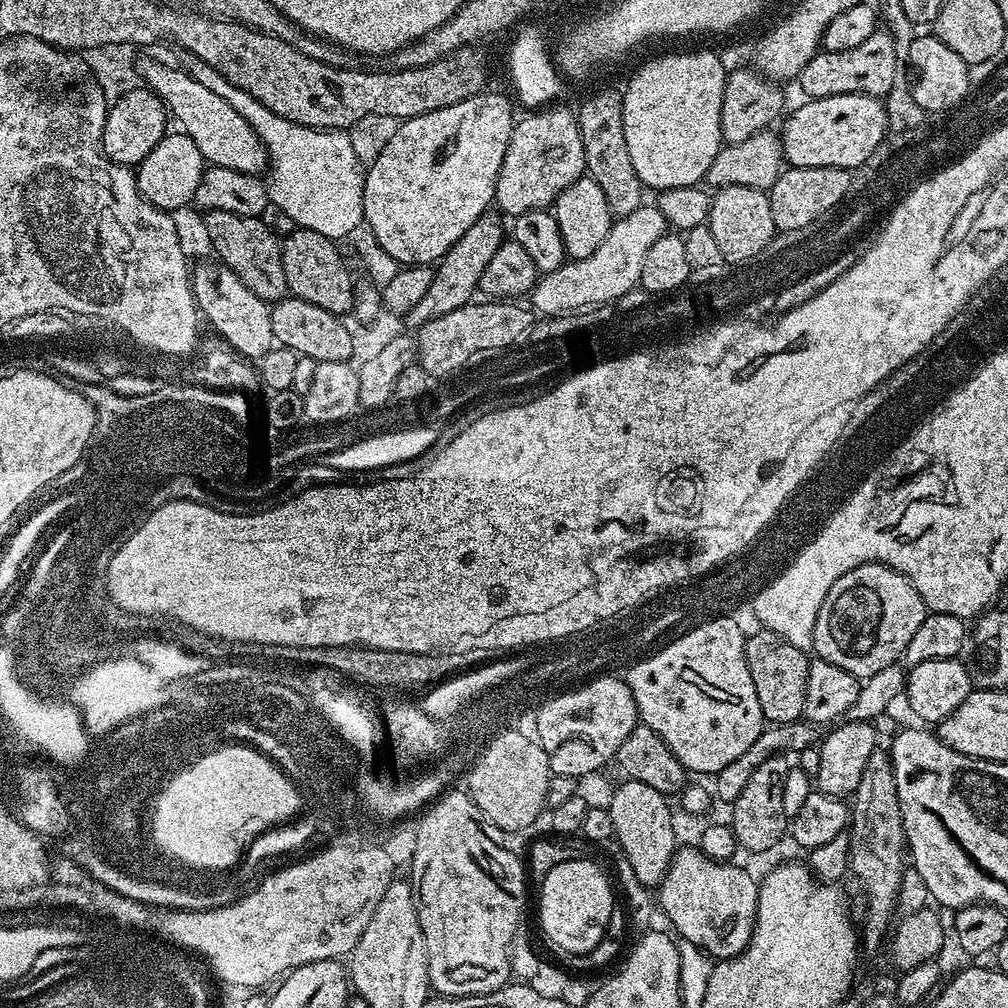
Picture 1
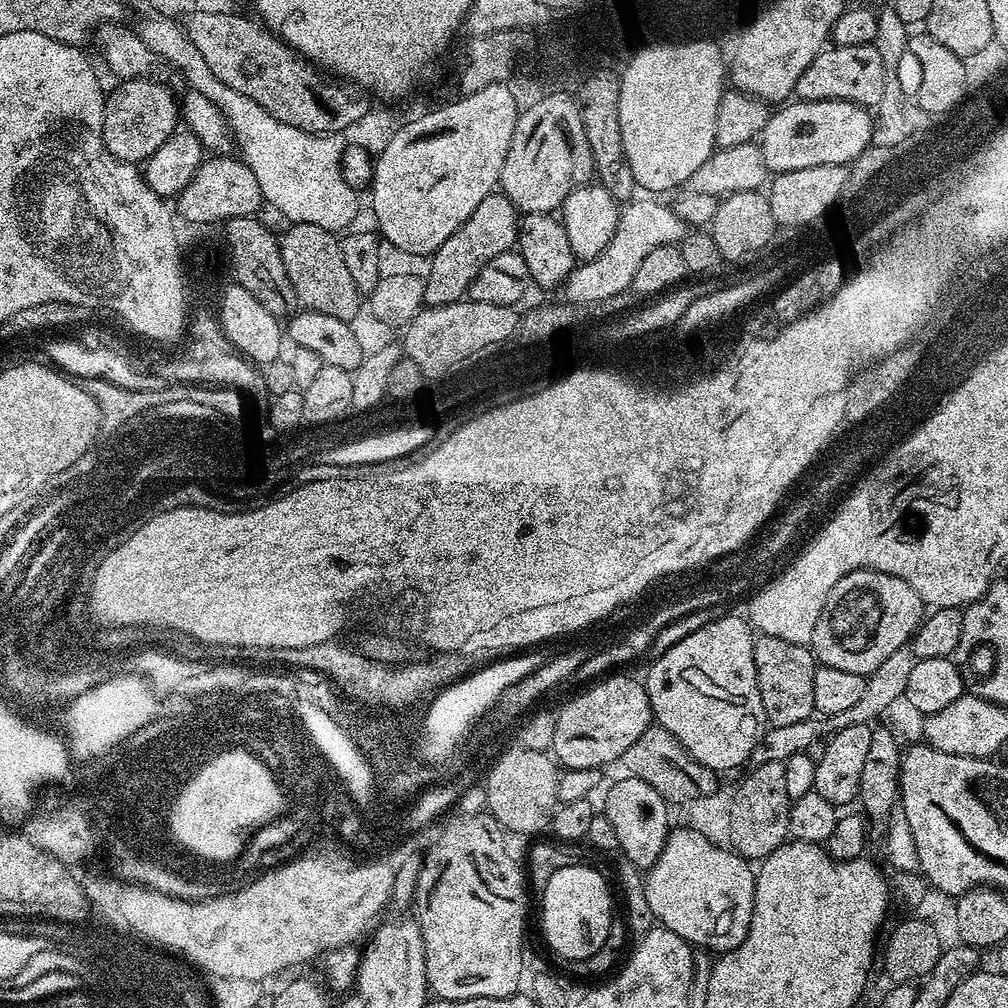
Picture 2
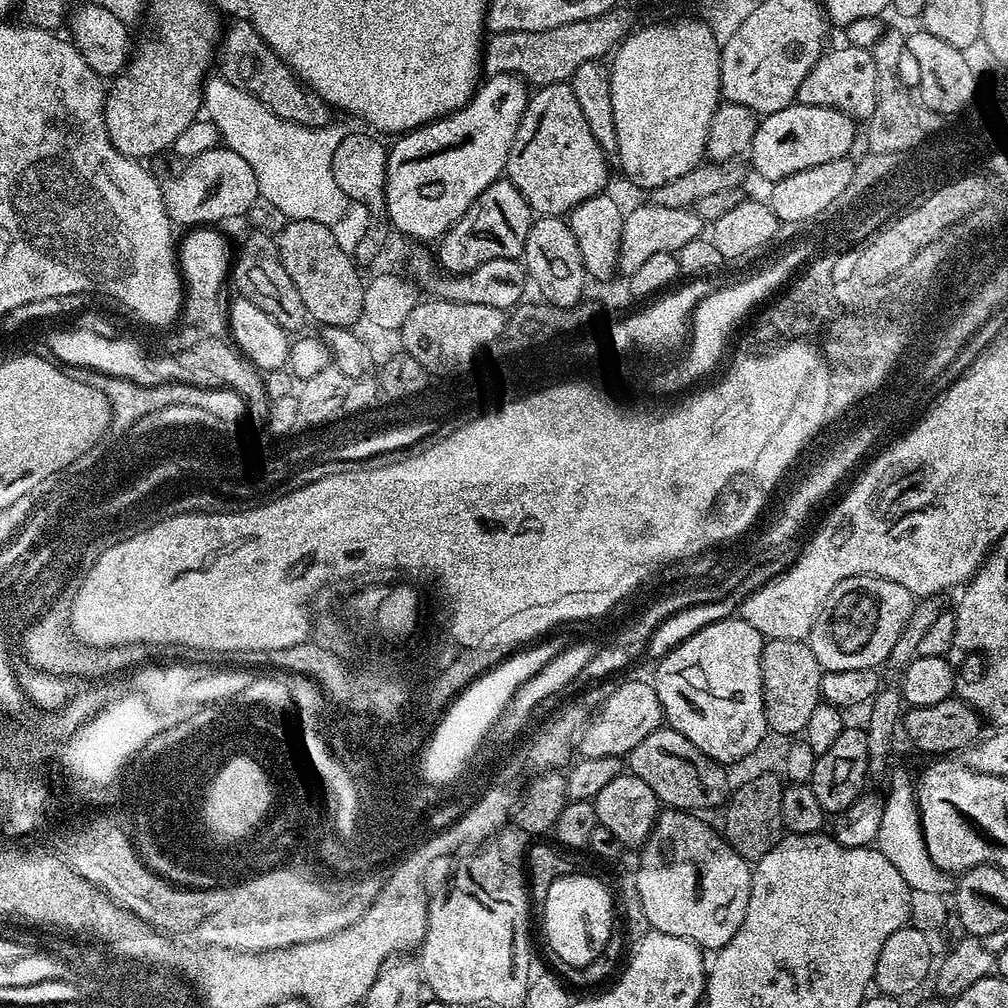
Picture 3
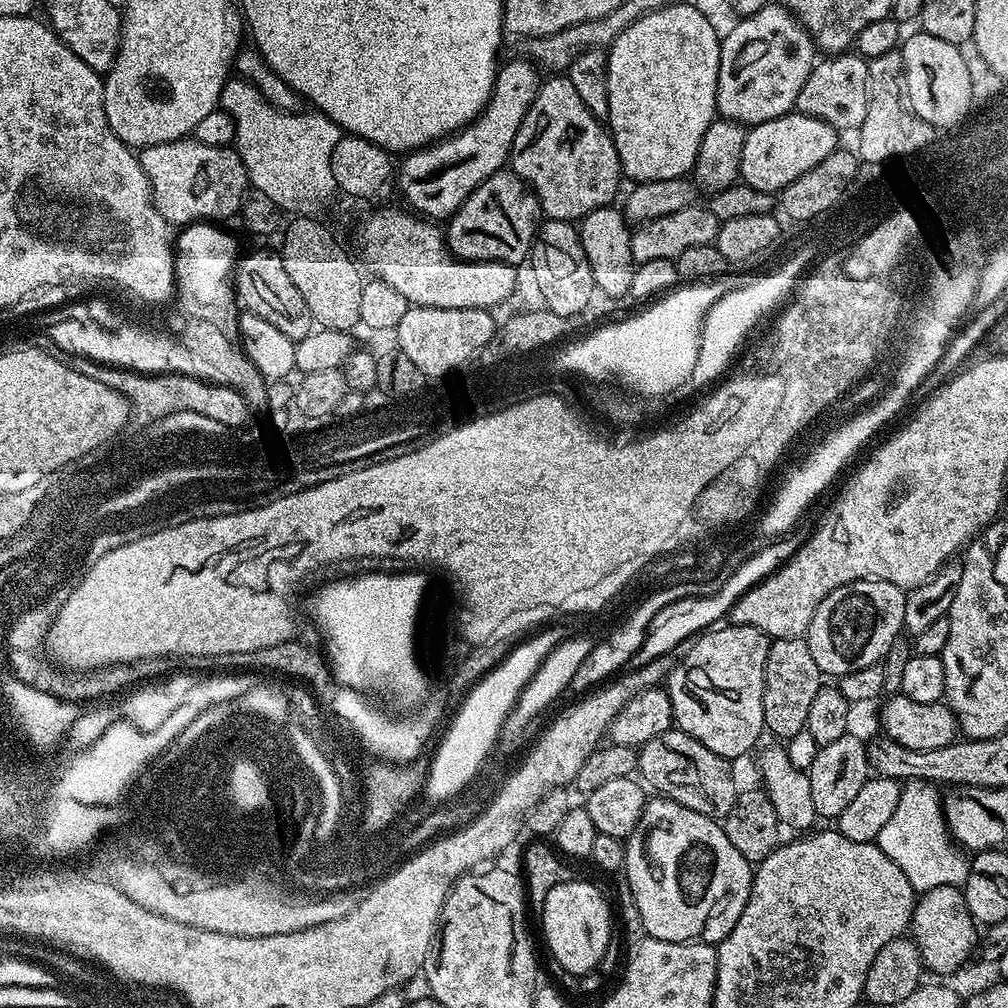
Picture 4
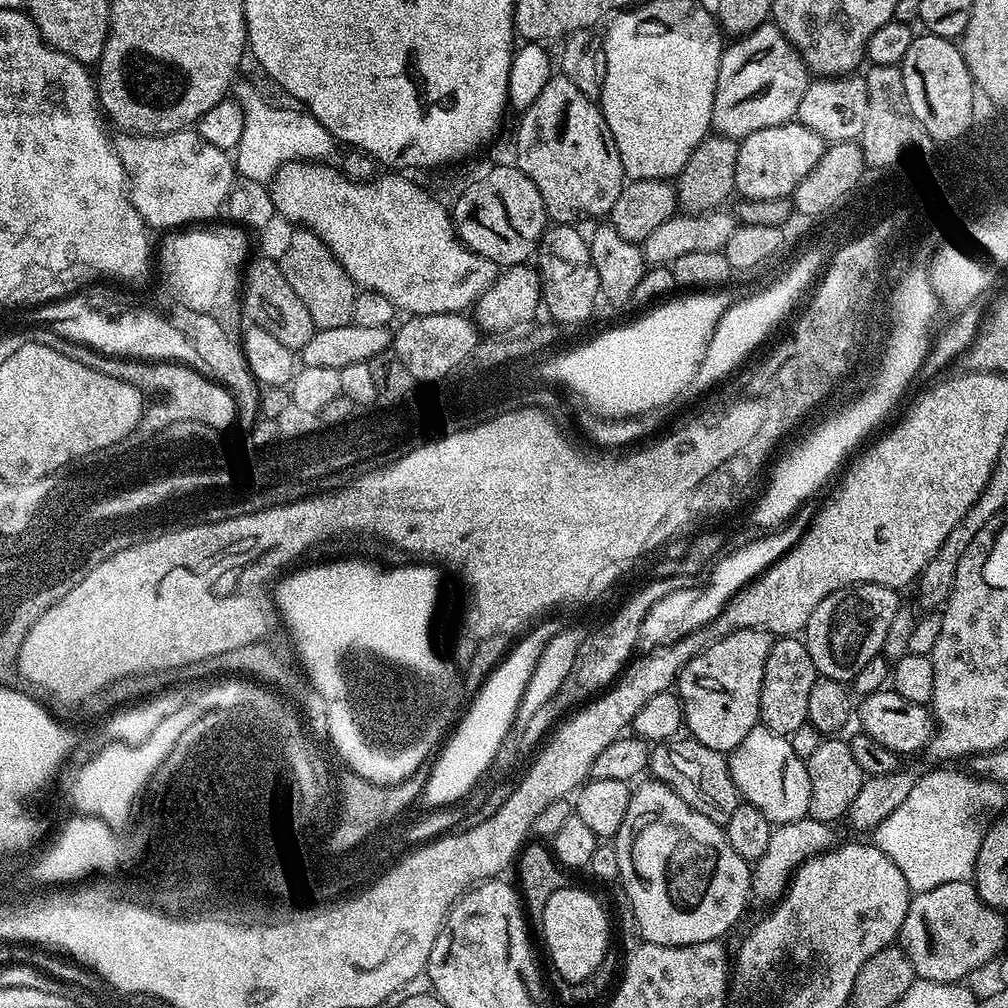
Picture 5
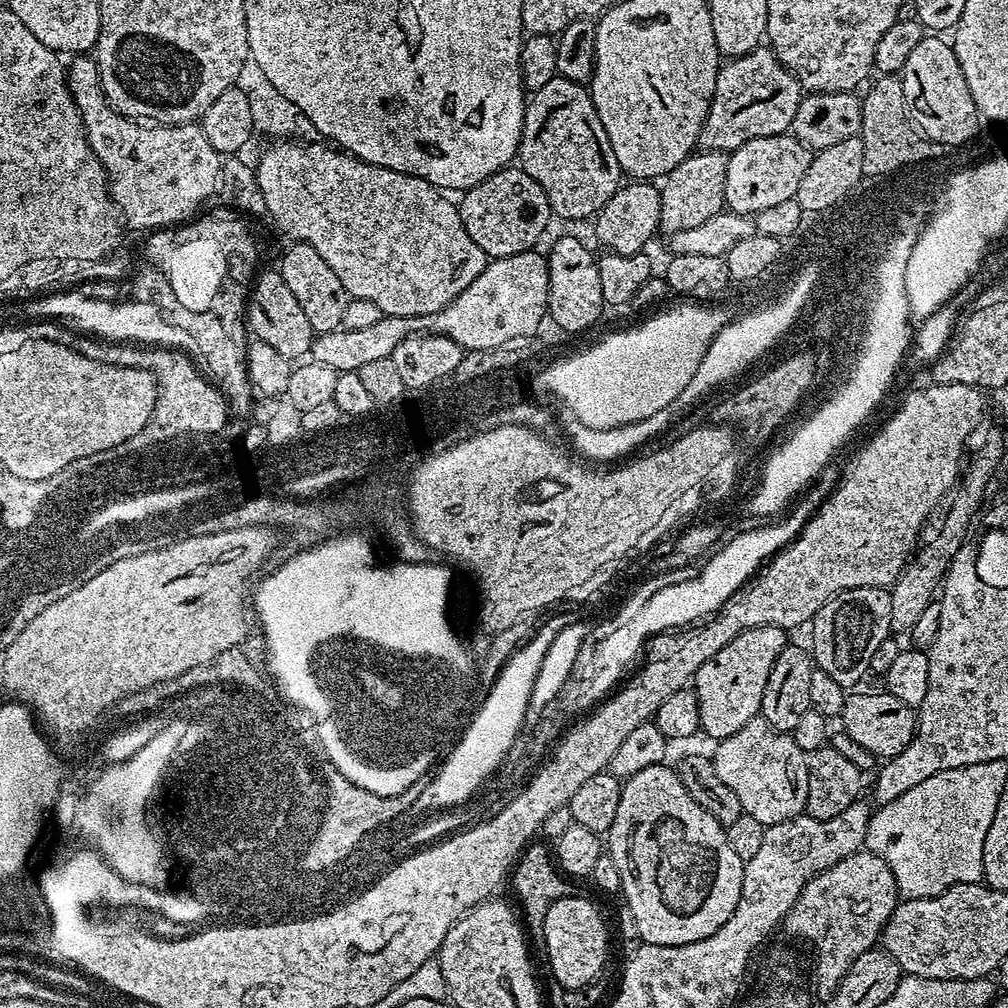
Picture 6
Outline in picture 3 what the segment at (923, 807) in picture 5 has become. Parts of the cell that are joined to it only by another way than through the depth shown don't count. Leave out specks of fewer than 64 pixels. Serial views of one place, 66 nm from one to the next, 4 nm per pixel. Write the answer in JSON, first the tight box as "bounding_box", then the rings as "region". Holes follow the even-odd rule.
{"bounding_box":[875,772,954,895],"region":[[[894,772],[891,773],[892,785],[888,788],[888,796],[883,797],[882,826],[878,826],[875,847],[894,863],[912,890],[949,895],[953,891],[954,880],[949,873],[937,867],[926,850],[924,832],[920,829],[920,810],[916,802],[913,781],[911,779],[908,781],[908,776],[904,772]]]}

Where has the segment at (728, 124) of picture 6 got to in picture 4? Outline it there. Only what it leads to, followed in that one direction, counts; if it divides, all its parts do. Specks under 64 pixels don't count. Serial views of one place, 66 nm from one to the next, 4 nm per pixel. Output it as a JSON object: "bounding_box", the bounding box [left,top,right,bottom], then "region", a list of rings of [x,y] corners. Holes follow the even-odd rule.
{"bounding_box":[716,2,818,126],"region":[[[766,2],[762,6],[762,10],[758,10],[754,14],[745,16],[735,21],[737,24],[729,30],[728,33],[723,33],[720,41],[720,65],[718,66],[718,86],[716,87],[716,110],[723,119],[735,120],[738,124],[751,126],[753,124],[761,124],[762,122],[770,122],[779,116],[785,116],[788,112],[793,111],[796,106],[798,94],[802,91],[802,86],[806,86],[806,78],[810,78],[813,66],[816,65],[818,59],[818,49],[812,43],[812,36],[800,24],[799,20],[782,7],[778,2]]]}

